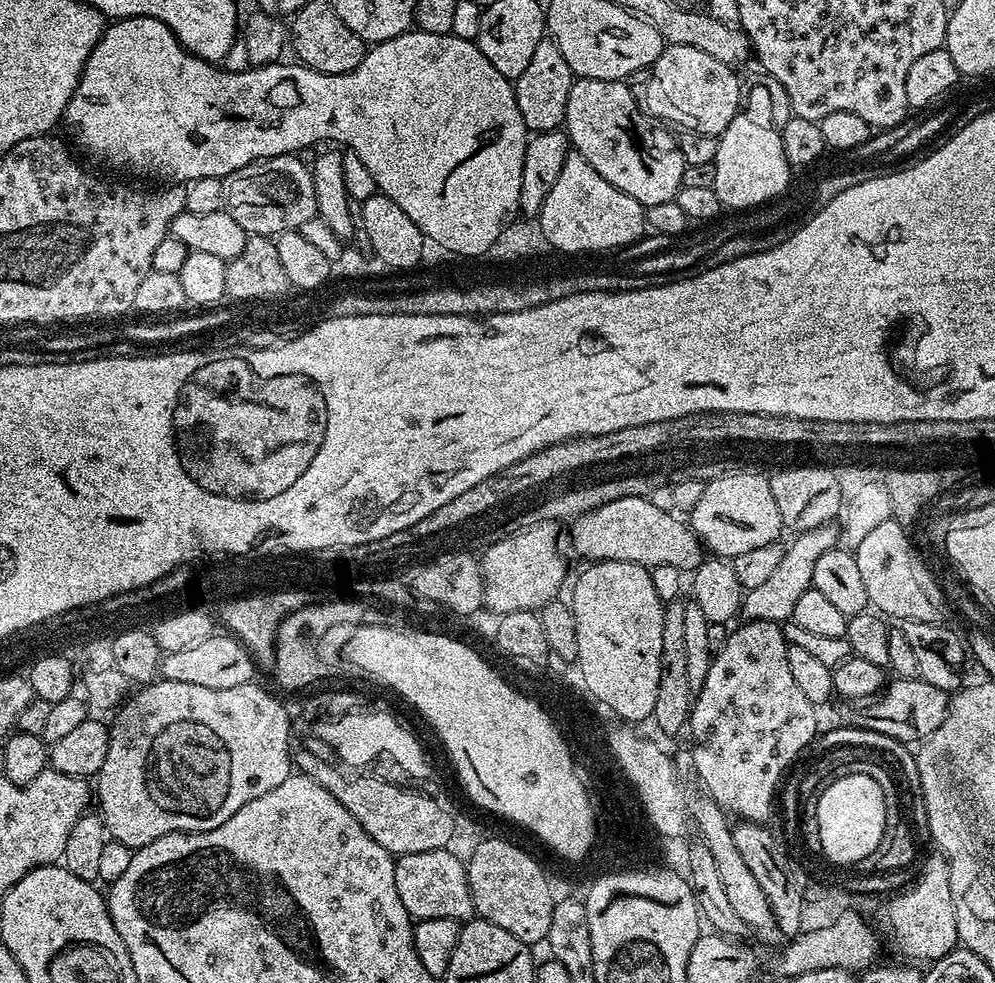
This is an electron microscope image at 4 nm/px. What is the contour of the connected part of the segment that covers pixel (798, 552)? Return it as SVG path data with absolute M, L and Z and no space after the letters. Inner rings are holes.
M824 525L794 536L792 544L784 551L778 568L770 574L767 582L749 589L741 601L741 617L745 621L764 620L782 624L789 621L794 612L795 603L802 594L812 587L815 563L826 551L837 547L839 531L835 525Z

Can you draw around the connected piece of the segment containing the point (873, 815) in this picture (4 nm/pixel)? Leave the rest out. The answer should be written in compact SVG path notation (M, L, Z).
M850 774L849 777L838 778L832 785L826 786L825 792L817 799L816 819L826 860L833 865L856 866L884 838L886 802L883 790L873 777L866 774Z

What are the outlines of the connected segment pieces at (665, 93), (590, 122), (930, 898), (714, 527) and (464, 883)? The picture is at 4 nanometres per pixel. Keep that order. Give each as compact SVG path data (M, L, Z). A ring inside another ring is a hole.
M669 44L650 69L647 115L660 122L673 120L681 124L681 129L701 136L719 138L742 108L742 80L735 71L733 65L718 62L718 58L710 58L703 50L694 50L694 46Z
M577 79L570 90L570 98L566 106L566 114L564 115L564 124L566 125L566 135L570 141L571 147L582 154L582 158L586 158L586 162L590 162L590 166L594 166L594 170L598 170L598 174L602 174L602 178L606 178L606 182L610 182L610 186L618 186L618 190L622 190L622 194L630 194L630 198L634 198L638 203L645 206L658 206L658 202L670 202L676 198L676 191L680 185L684 183L684 169L686 167L682 158L682 150L678 143L677 137L671 136L667 132L667 127L656 126L660 128L652 128L653 121L636 105L636 100L632 97L632 92L628 89L627 83L618 80L585 80Z
M936 850L933 853L925 862L916 885L914 880L903 894L893 895L893 900L884 908L884 920L888 923L888 936L893 946L912 962L941 960L958 947L960 938L958 922L954 918L954 898L950 898L950 866L943 852Z
M729 470L724 476L707 481L702 490L702 498L698 498L696 505L691 508L690 516L690 527L695 530L701 545L720 558L731 558L755 550L757 546L775 544L781 539L780 532L785 531L782 514L778 514L778 502L774 502L774 494L770 494L768 476L760 472Z
M448 848L399 857L394 870L394 886L398 886L398 898L402 898L402 906L406 906L413 921L454 918L467 922L473 919L474 909L465 861L459 860Z

